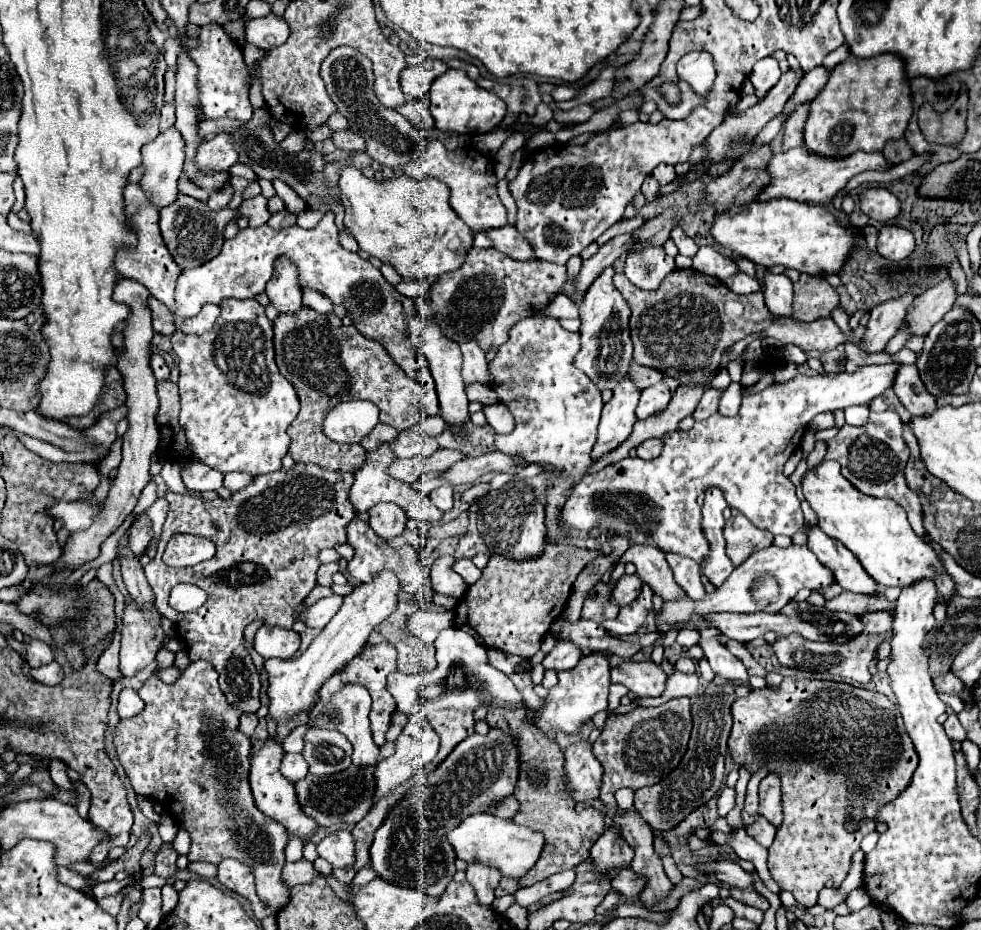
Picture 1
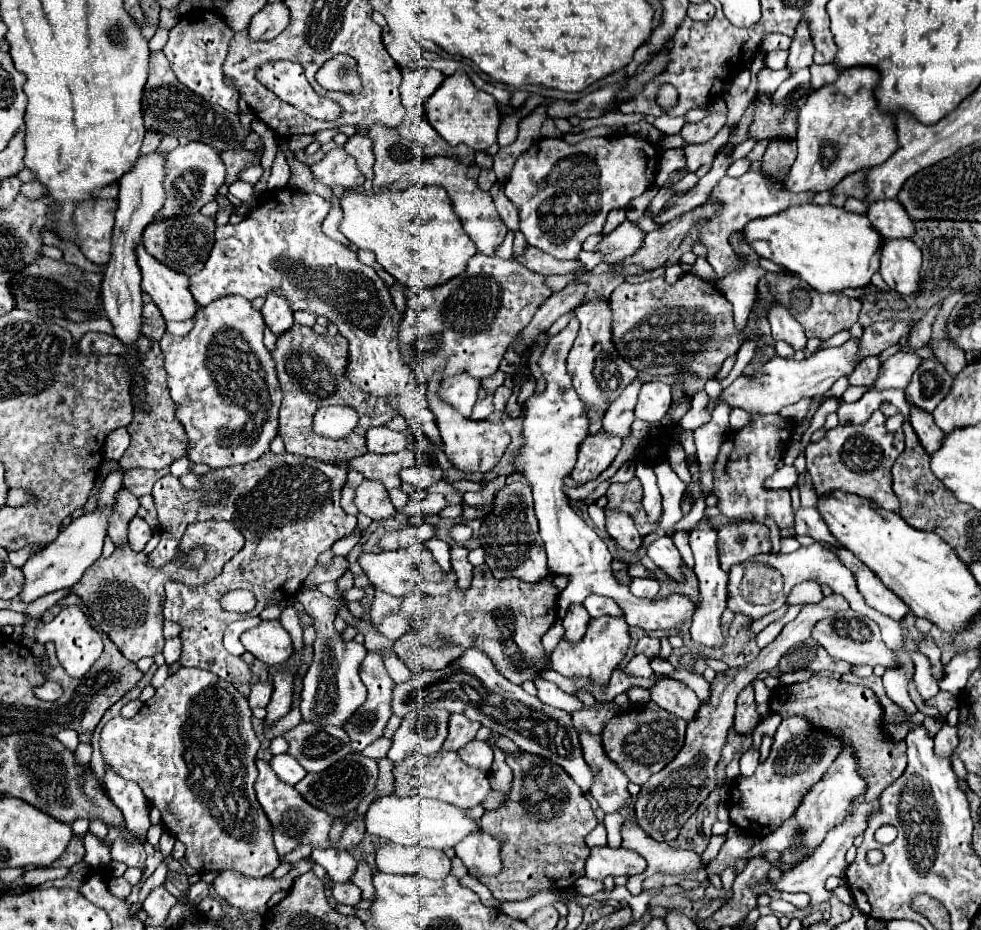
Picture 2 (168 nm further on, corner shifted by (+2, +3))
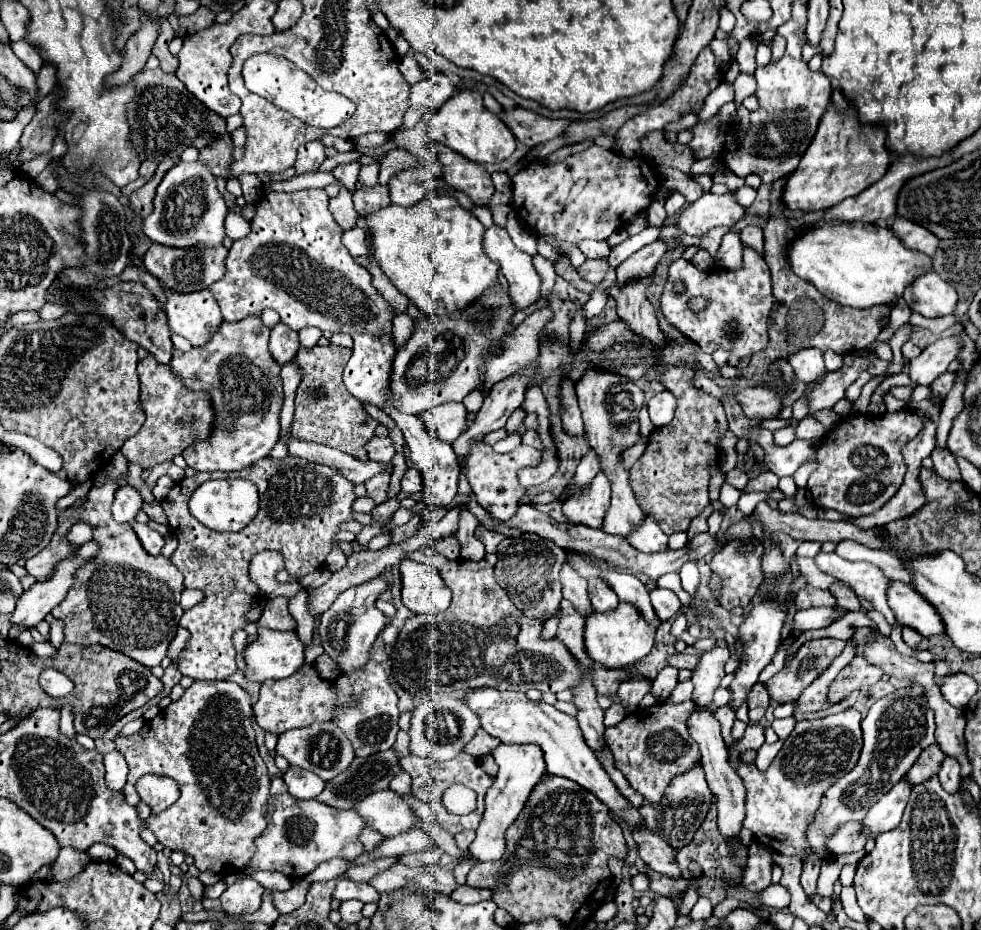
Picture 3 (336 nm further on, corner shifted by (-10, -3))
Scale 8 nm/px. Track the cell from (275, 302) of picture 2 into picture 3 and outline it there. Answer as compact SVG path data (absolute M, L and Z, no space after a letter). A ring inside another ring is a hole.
M276 324L276 328L270 332L270 354L278 366L284 366L292 362L298 354L298 334L290 328L284 328L284 324Z

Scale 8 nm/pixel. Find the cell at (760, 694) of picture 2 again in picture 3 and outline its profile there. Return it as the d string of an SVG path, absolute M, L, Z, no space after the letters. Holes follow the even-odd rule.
M790 716L790 718L784 718L784 720L774 720L772 728L774 728L774 732L778 734L780 740L786 740L790 736L790 732L794 730L794 724L796 724L796 718Z

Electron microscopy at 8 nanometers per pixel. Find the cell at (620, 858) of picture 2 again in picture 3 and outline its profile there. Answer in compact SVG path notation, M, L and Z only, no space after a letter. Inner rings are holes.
M650 868L646 870L646 874L650 876L650 890L654 890L660 896L670 896L670 898L680 898L686 894L688 890L688 880L684 878L670 878L670 876L662 876L658 872L652 872Z

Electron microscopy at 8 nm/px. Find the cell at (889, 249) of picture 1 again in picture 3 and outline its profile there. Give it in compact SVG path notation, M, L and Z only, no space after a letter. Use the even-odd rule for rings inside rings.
M930 272L928 276L920 276L920 280L904 292L904 300L924 318L940 318L956 310L958 294L950 284L940 280L936 272Z

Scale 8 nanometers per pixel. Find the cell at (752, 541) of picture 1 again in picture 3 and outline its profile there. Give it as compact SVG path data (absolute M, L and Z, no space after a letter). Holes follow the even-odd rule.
M734 538L714 554L710 568L714 574L720 576L722 590L716 596L720 606L724 606L726 610L732 610L736 606L746 608L752 602L752 598L756 596L756 592L762 584L762 572L760 572L762 552L764 552L764 546L760 540L756 540L756 538Z

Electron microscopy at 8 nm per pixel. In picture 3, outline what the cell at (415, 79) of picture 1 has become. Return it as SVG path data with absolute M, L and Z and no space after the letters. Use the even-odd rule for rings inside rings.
M430 74L422 82L414 84L410 92L410 110L404 114L398 130L414 128L430 108L440 108L452 98L452 94L454 84L446 74Z

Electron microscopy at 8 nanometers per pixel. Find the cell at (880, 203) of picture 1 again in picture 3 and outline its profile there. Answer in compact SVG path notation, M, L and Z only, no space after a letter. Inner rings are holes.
M896 218L892 230L860 222L820 224L818 228L802 230L796 236L796 242L788 248L788 260L800 278L812 282L824 296L842 306L890 306L902 298L904 290L918 276L932 270L930 256L938 250L938 242L940 240L932 232L904 218Z

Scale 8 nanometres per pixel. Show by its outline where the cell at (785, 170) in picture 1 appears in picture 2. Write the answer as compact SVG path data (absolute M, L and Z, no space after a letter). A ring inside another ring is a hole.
M760 168L758 170L748 170L744 176L740 178L730 178L724 176L718 184L716 190L710 194L712 200L722 204L722 210L716 212L716 218L710 218L708 224L700 230L700 240L702 244L708 246L708 262L710 266L716 270L718 278L724 278L728 274L732 274L734 270L738 270L742 266L740 258L736 256L736 252L732 250L732 246L728 244L728 236L740 228L746 226L746 222L750 222L752 218L764 218L770 214L776 214L780 210L786 210L788 206L794 204L810 204L814 200L814 192L802 192L802 194L792 194L786 190L786 180L788 170L780 170L778 174L764 174Z

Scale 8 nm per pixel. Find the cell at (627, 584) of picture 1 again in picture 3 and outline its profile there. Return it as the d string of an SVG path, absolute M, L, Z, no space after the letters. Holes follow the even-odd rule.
M664 588L652 590L650 592L650 602L652 602L652 608L654 608L660 622L668 622L682 608L678 596L674 592L670 592L670 590L664 590Z

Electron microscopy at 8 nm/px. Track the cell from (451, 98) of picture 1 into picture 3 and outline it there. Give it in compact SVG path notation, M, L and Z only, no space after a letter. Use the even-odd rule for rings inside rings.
M472 90L456 92L428 122L428 136L434 144L444 144L450 150L462 154L464 158L480 164L494 164L506 160L514 148L516 140L508 128L504 128L504 122L484 108L482 94Z

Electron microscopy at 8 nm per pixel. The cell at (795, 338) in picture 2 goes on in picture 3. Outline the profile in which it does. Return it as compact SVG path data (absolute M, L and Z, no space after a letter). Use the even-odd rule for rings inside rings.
M810 348L806 352L796 352L796 356L790 356L790 366L794 370L794 374L804 382L804 384L812 384L818 382L820 378L826 376L826 366L824 366L824 358L822 352L816 352L816 348Z

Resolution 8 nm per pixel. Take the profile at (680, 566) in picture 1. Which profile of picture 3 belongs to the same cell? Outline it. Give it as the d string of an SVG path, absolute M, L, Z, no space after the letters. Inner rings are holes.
M644 516L644 520L630 530L626 540L640 552L662 552L668 548L668 536L652 516Z

